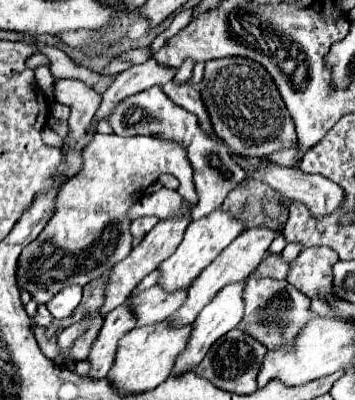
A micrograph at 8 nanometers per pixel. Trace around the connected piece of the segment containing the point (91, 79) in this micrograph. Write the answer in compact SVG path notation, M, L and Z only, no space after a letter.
M41 43L41 49L39 53L47 55L49 61L51 61L51 73L55 77L77 77L81 81L85 81L89 87L97 85L97 83L103 83L105 87L109 87L115 79L115 75L99 75L95 71L91 71L89 67L83 67L83 65L77 65L75 61L71 61L59 47L55 45L43 45Z

